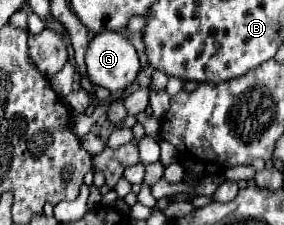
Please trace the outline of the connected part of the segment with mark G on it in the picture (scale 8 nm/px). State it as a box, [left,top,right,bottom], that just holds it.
[86,32,140,94]

